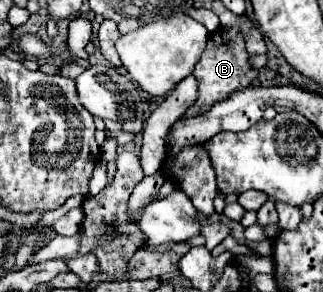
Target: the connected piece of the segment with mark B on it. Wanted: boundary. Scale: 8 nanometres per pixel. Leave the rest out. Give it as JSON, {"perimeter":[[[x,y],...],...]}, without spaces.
{"perimeter":[[[217,28],[211,36],[209,36],[209,42],[207,42],[207,48],[201,56],[201,60],[197,62],[193,74],[197,74],[197,82],[199,82],[199,98],[195,100],[195,104],[191,104],[187,108],[187,112],[183,114],[183,118],[193,118],[193,116],[201,116],[205,112],[211,110],[211,106],[245,88],[245,86],[251,86],[253,80],[257,80],[257,70],[253,70],[249,64],[247,64],[247,50],[243,46],[243,40],[241,40],[241,34],[237,30],[225,30],[225,28]]]}

